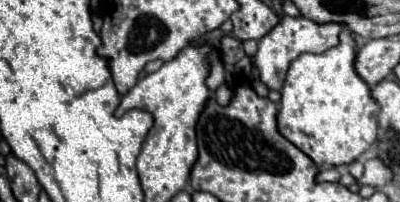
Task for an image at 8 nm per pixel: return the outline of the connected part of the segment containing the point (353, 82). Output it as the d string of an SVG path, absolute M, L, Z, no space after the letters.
M341 32L341 42L323 54L301 54L291 62L285 82L280 90L281 100L277 112L277 128L283 138L295 144L317 166L347 166L355 162L377 140L377 104L369 94L369 86L355 74L355 38L351 32Z

